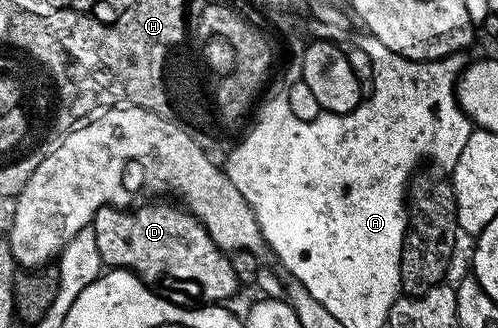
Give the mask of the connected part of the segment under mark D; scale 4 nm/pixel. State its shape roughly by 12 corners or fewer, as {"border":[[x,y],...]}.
{"border":[[180,205],[104,206],[102,263],[177,306],[228,303],[232,260]]}

